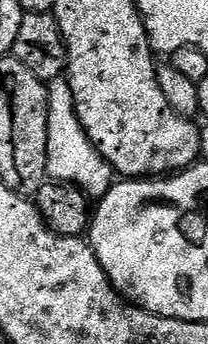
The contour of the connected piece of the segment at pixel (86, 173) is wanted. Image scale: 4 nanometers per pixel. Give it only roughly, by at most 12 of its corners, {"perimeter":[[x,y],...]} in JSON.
{"perimeter":[[66,78],[50,80],[47,174],[98,201],[113,172]]}

